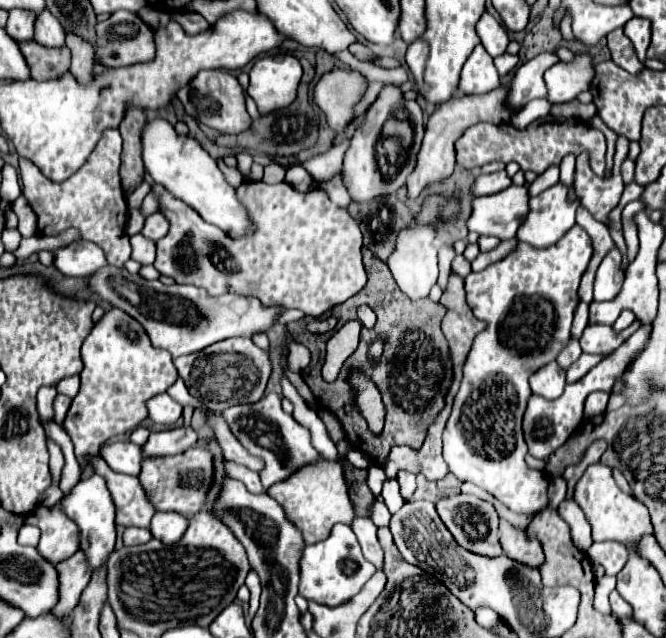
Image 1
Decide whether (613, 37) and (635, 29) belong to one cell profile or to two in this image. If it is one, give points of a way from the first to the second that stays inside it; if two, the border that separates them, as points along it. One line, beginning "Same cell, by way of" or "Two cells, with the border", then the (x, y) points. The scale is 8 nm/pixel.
Two cells, with the border (623, 28), (624, 34), (626, 34), (626, 36), (630, 39), (630, 42), (632, 42), (632, 44), (634, 45), (638, 58), (644, 63)

